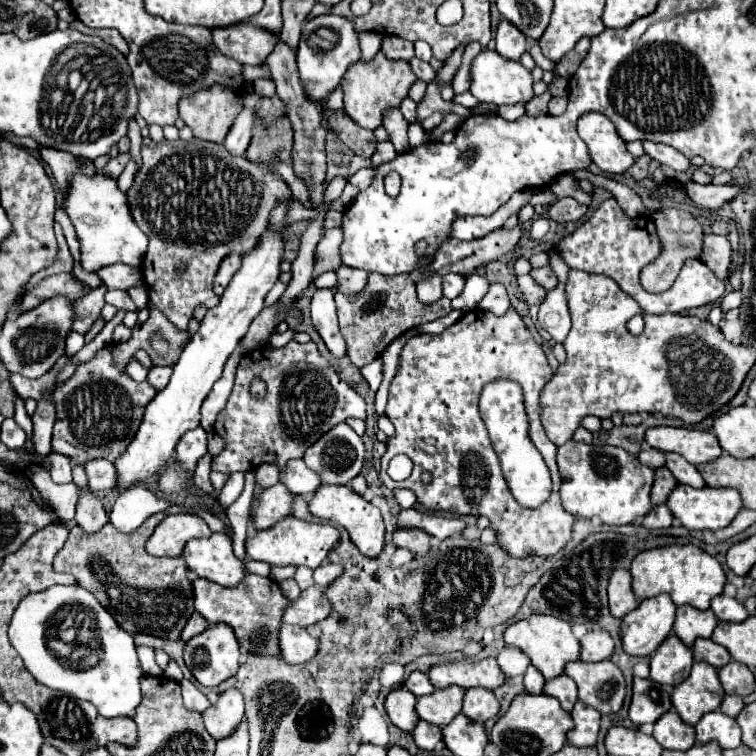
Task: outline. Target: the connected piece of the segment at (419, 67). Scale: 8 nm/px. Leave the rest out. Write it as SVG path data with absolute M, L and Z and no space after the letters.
M413 58L409 64L411 64L411 68L413 68L415 76L417 76L419 80L423 80L425 84L429 84L429 82L433 82L433 80L435 80L437 72L435 72L427 62L423 62L423 60L419 60L419 58Z

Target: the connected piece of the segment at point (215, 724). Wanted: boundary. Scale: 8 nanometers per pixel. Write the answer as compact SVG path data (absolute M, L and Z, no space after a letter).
M231 688L223 692L217 704L213 704L209 710L203 712L203 722L211 738L221 740L231 736L245 716L243 710L245 706L243 706L243 696L239 696L239 690Z

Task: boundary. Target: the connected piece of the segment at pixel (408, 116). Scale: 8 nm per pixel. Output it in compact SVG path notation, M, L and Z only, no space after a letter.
M405 98L405 100L403 100L401 112L403 112L403 116L405 116L405 120L407 120L409 124L415 124L415 122L417 122L417 104L415 104L411 98Z

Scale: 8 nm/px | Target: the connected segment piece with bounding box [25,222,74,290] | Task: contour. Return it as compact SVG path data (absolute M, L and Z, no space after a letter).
M57 222L54 224L54 232L58 244L58 255L56 261L49 268L36 273L35 276L29 280L29 284L27 284L27 288L25 288L25 290L31 290L37 282L40 282L46 277L62 272L72 272L74 260L69 251L69 246L63 234L62 228Z

